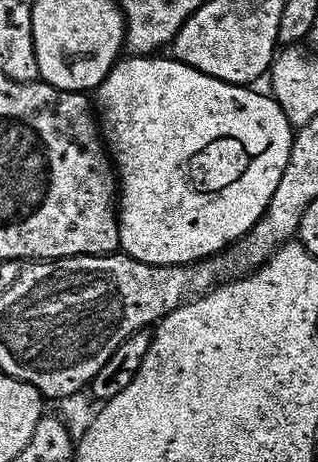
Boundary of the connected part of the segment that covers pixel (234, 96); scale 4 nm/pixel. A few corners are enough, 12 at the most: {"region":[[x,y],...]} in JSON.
{"region":[[182,59],[94,103],[123,254],[175,269],[250,235],[288,167],[276,107]]}

